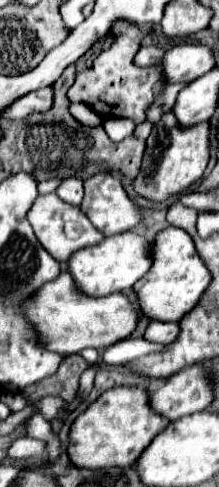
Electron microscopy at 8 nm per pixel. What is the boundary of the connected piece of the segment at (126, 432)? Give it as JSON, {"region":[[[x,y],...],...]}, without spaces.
{"region":[[[120,386],[106,390],[94,404],[90,404],[70,428],[70,460],[78,468],[112,468],[132,466],[142,450],[170,424],[168,418],[156,414],[150,406],[150,392],[140,386]]]}

